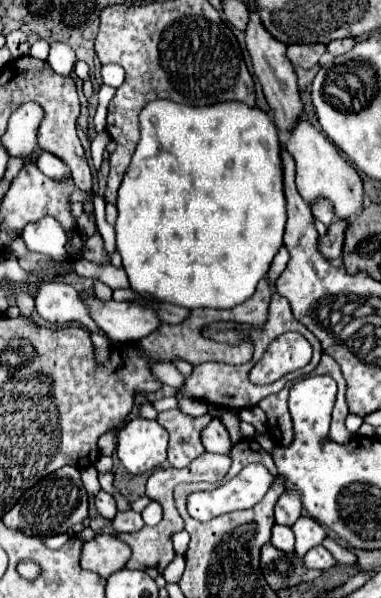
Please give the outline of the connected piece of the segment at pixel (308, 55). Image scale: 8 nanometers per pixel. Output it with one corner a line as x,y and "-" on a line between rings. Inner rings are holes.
291,44
287,48
287,58
293,62
293,66
313,68
313,66
317,66
317,62
325,50
327,50
325,44

